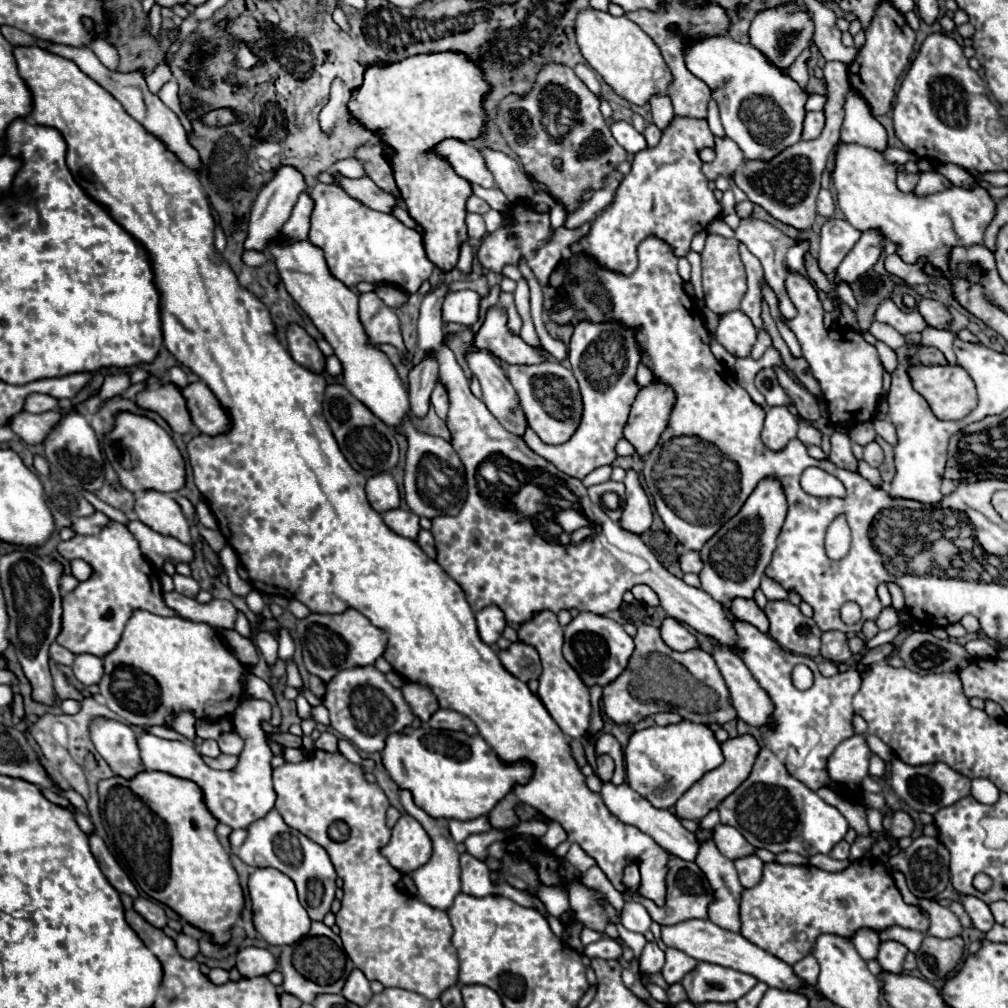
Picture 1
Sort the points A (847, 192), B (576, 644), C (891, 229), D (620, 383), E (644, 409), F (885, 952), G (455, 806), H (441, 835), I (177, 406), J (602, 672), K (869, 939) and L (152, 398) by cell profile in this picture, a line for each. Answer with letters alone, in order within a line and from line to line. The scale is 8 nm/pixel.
A C
B J
D
E
F
G
H
I L
K

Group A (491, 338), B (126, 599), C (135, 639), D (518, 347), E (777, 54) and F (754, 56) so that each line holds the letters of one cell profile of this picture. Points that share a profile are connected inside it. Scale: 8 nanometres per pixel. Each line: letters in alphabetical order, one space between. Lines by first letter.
A D
B
C
E
F

